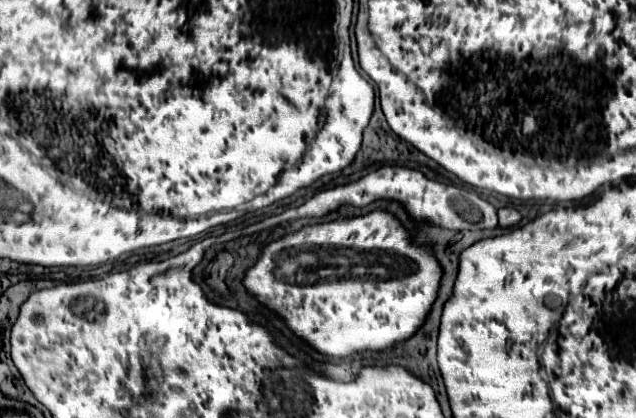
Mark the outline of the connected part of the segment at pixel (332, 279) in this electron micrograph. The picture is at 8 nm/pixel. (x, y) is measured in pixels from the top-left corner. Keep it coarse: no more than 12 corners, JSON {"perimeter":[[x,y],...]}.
{"perimeter":[[385,211],[269,243],[245,287],[332,359],[409,339],[441,265]]}

